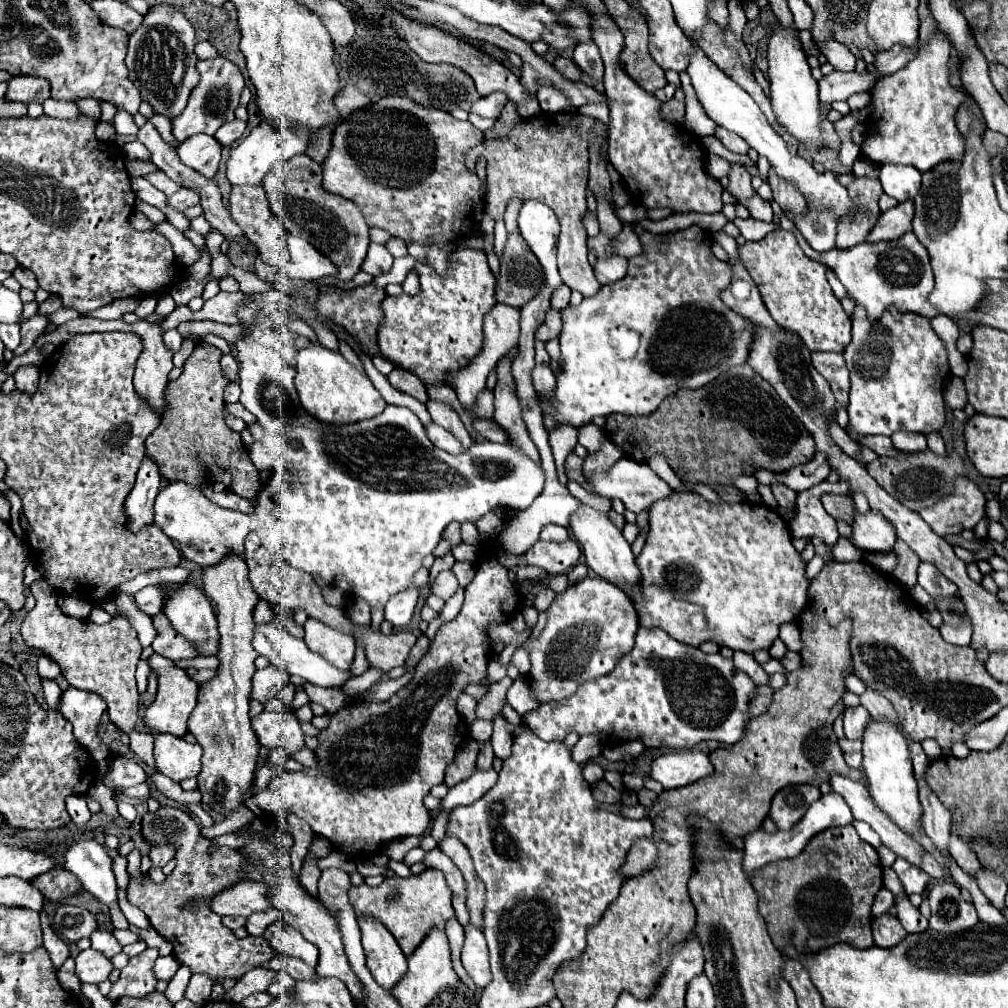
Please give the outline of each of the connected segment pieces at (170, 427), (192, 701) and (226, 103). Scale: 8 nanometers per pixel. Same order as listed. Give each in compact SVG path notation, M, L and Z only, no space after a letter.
M203 342L197 344L195 352L185 360L181 376L169 382L165 390L167 414L161 418L159 428L145 440L145 456L153 458L159 474L169 482L183 480L195 488L201 488L203 482L221 482L227 490L253 500L263 484L239 434L223 422L223 390L229 380L221 372L219 358L219 348Z
M159 654L151 656L151 668L159 674L159 692L155 702L145 710L143 722L147 728L151 728L153 734L173 734L177 738L183 738L187 734L187 720L197 704L197 684L185 674L183 668L175 668L169 658L163 658Z
M217 56L215 60L213 58L199 60L197 62L197 72L201 76L199 84L191 92L187 108L183 110L183 114L173 122L173 134L175 134L175 138L179 142L183 142L185 138L189 138L193 134L199 134L199 132L215 134L215 130L221 124L231 122L235 118L233 112L239 106L239 94L241 94L241 90L245 86L241 70L233 62L223 58L223 56Z

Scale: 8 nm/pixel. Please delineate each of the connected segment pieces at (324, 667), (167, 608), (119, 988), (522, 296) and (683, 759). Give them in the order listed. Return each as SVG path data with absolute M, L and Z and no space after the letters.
M275 618L271 624L261 624L261 626L255 626L255 638L253 638L253 648L265 656L271 664L287 670L289 674L297 674L301 676L303 680L311 682L311 684L317 684L317 686L325 686L325 688L341 688L349 678L351 674L349 672L343 672L335 666L331 666L331 662L327 662L323 656L311 652L303 640L299 638L293 638L281 624L279 618Z
M171 582L161 584L167 590L165 596L165 604L163 604L163 614L169 618L171 626L185 636L187 640L195 642L197 648L201 650L203 656L215 656L217 654L217 640L219 640L219 632L217 632L217 618L215 612L211 608L209 598L201 592L201 588L197 588L193 582L181 582L177 586L173 586Z
M147 948L139 956L129 958L129 964L121 970L121 978L113 984L111 994L107 996L111 1002L117 1002L123 996L147 996L155 990L157 978L153 976L153 964L159 956L157 948Z
M509 234L509 240L505 244L503 260L501 260L501 278L497 280L497 302L523 308L531 298L535 298L543 290L543 268L539 266L539 260L519 234Z
M679 750L665 752L651 764L651 778L661 782L665 790L681 788L713 774L713 764L705 752Z

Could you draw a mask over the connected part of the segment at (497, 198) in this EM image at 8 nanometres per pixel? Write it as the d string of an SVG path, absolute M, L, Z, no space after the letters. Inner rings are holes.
M579 112L559 114L537 114L515 126L507 138L485 140L481 146L471 150L487 158L487 200L485 212L497 222L503 220L503 212L509 200L519 198L521 202L537 200L555 212L561 224L557 240L557 266L563 282L581 292L585 298L595 296L601 284L595 280L593 268L585 256L585 228L583 216L587 212L585 188L589 176L589 146L595 138L595 118Z

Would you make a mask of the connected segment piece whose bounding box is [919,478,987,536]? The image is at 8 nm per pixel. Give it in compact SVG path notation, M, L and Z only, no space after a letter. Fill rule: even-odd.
M957 478L954 488L951 496L919 512L931 530L939 536L971 530L985 516L987 500L974 482L969 482L967 478Z

